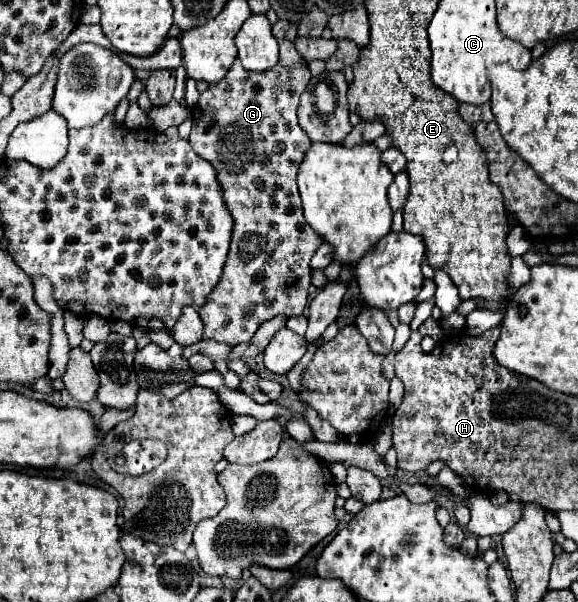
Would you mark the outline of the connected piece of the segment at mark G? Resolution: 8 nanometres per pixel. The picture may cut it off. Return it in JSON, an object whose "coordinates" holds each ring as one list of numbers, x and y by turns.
{"coordinates":[[236,58,228,74,200,94,200,102,194,108,190,144,200,158,214,166,218,182,224,190,224,202,234,218,230,252,222,268,222,280,214,286,214,292,210,292,206,304,198,310,204,322,202,338,236,346,240,342,248,342,262,322,274,316,300,316,306,308,312,272,310,258,322,244,322,238,310,228,310,224,306,224,302,216,296,186,298,168,306,150,310,148,310,138,298,124,296,108,310,78,312,74,306,66,284,68,282,64,276,64,276,68,270,72,246,72]]}

